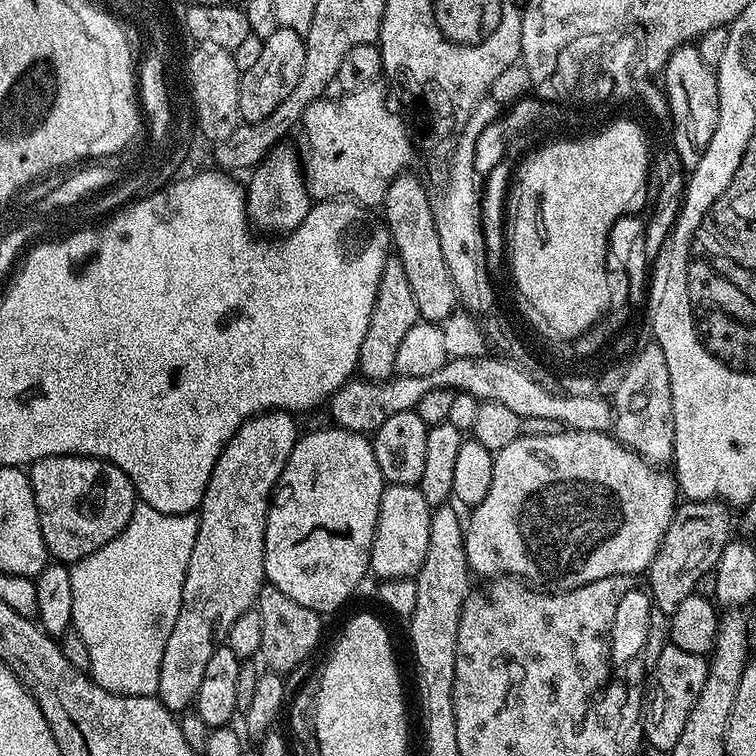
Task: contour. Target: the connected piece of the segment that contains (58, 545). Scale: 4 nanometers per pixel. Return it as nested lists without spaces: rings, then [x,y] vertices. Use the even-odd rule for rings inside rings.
[[[47,456],[30,465],[30,479],[48,555],[65,566],[76,564],[94,554],[94,550],[102,550],[106,542],[113,540],[128,525],[138,503],[130,478],[109,460],[97,460],[91,456]]]

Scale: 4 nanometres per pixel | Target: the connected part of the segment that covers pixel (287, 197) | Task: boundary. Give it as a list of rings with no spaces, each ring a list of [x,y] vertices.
[[[277,145],[259,163],[254,180],[247,185],[246,202],[249,221],[257,228],[287,234],[296,229],[306,218],[312,199],[304,178],[302,158],[295,150]]]

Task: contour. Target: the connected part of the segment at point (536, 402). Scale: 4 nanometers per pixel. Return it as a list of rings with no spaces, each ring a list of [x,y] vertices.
[[[485,354],[478,357],[452,358],[441,368],[434,370],[434,374],[426,374],[426,377],[432,380],[432,384],[460,384],[456,392],[465,392],[481,402],[498,402],[514,410],[514,414],[518,414],[525,421],[557,420],[560,423],[557,425],[592,432],[605,432],[613,427],[614,410],[608,400],[595,402],[590,399],[570,398],[563,394],[555,396],[550,389],[543,388],[544,384],[539,379],[532,377],[519,364],[511,359],[496,356]]]

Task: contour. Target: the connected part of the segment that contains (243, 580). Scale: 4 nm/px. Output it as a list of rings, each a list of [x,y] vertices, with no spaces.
[[[275,410],[252,417],[232,435],[210,474],[206,494],[198,509],[200,525],[194,538],[194,550],[190,550],[190,562],[186,566],[178,622],[174,622],[174,630],[170,630],[170,638],[166,638],[166,650],[162,654],[158,699],[173,714],[183,713],[195,705],[198,686],[202,686],[202,674],[206,671],[206,662],[210,662],[210,654],[214,654],[240,615],[255,605],[260,589],[265,587],[264,526],[280,475],[298,439],[296,424],[292,420],[295,419],[289,413]]]

